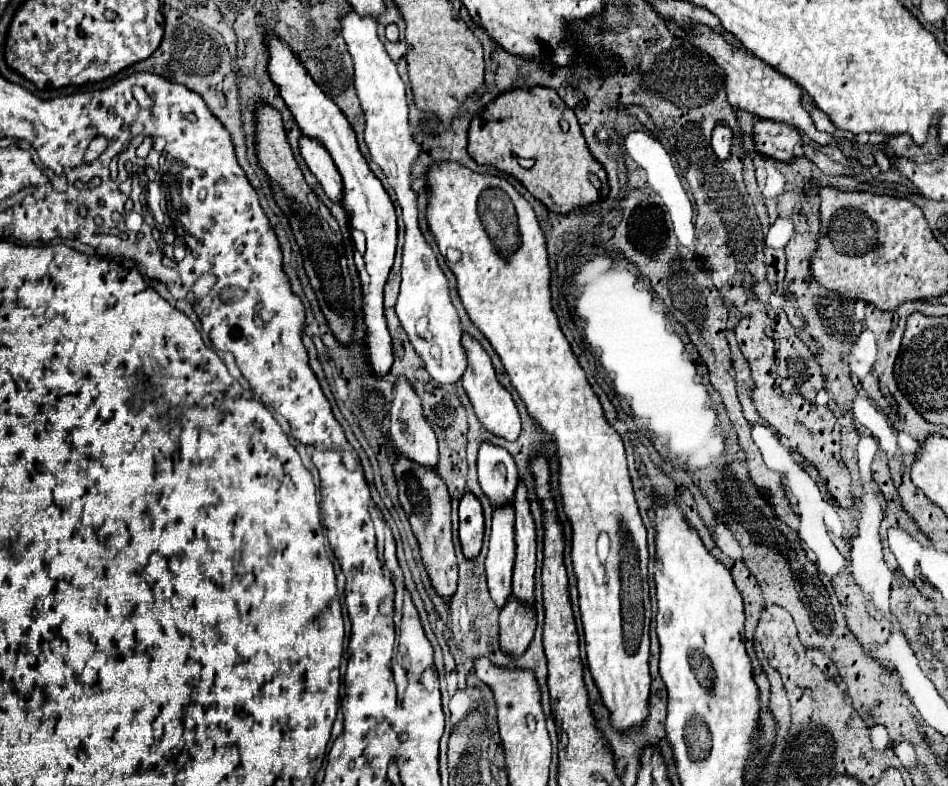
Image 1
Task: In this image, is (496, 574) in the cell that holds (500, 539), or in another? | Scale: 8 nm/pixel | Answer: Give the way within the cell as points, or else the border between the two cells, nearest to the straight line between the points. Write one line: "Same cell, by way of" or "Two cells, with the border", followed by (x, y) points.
Same cell, by way of (496, 552)

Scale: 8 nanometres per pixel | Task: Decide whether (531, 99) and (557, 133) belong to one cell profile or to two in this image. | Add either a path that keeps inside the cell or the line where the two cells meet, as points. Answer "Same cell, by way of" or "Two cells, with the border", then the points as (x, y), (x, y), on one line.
Same cell, by way of (548, 114)

